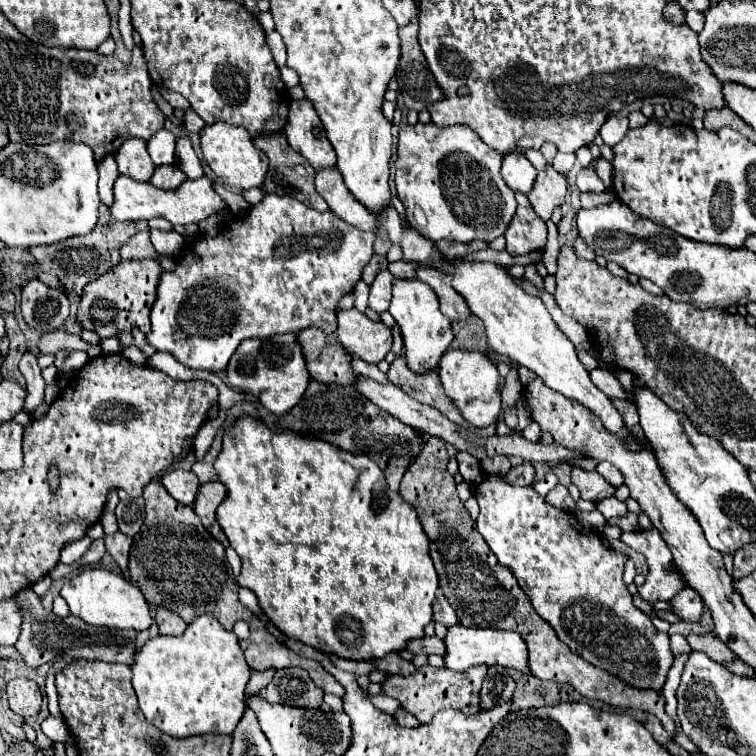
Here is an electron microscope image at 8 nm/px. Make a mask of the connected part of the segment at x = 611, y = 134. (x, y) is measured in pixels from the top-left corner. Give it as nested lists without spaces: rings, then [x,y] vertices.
[[[616,114],[616,116],[608,118],[604,128],[600,130],[600,136],[608,146],[616,146],[624,138],[626,132],[628,132],[628,118],[622,114]]]

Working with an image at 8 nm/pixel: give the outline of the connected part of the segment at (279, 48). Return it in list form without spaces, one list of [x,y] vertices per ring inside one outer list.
[[[272,32],[272,34],[266,36],[266,40],[268,40],[268,46],[270,46],[270,50],[272,50],[274,62],[282,68],[282,66],[286,64],[286,46],[284,46],[284,42],[282,42],[282,36],[280,36],[278,32]]]

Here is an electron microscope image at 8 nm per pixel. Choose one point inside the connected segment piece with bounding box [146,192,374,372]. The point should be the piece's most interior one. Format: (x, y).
(273, 271)

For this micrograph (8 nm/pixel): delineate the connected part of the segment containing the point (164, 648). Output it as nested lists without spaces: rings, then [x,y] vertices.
[[[200,616],[188,624],[180,636],[150,638],[134,656],[130,666],[132,686],[140,708],[150,724],[172,738],[188,738],[198,734],[232,734],[244,712],[244,690],[250,680],[250,666],[238,646],[234,632],[228,632],[216,618]]]

